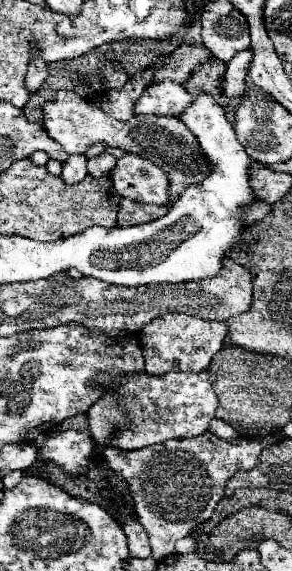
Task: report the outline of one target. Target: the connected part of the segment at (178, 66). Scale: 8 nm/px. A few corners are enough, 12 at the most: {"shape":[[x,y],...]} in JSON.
{"shape":[[196,19],[182,45],[154,69],[152,83],[186,83],[212,55]]}

